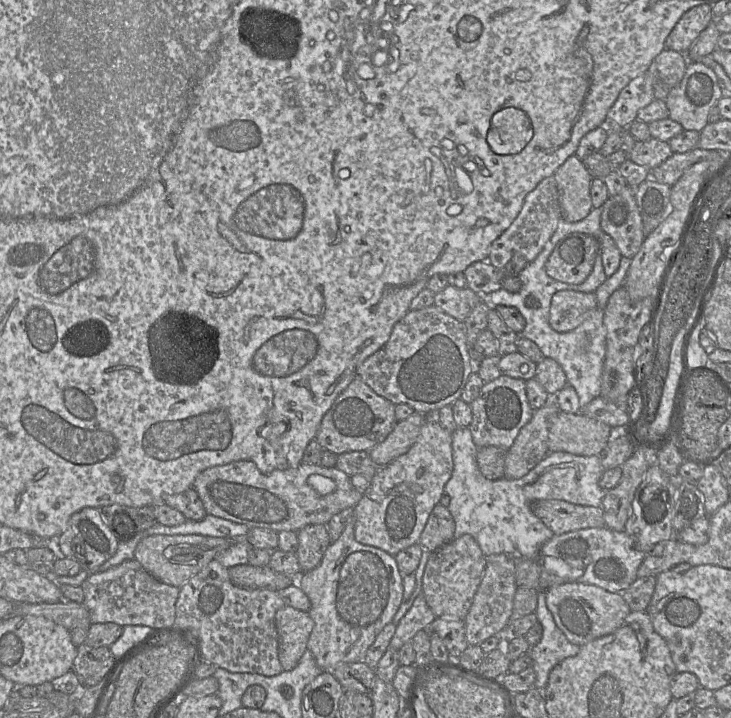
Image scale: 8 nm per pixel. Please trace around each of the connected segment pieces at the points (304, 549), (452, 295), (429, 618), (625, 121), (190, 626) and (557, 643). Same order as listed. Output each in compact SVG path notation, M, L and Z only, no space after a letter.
M311 524L298 532L296 555L301 573L306 573L317 567L331 543L326 524Z
M448 285L434 295L434 306L459 321L465 321L471 311L482 300L481 296L468 287Z
M421 592L396 626L395 634L388 648L400 650L407 641L413 639L418 631L427 629L435 619L436 616L428 606L425 596Z
M647 71L631 80L620 91L606 116L610 127L627 128L635 121L638 111L655 99L653 85L657 80L654 71Z
M213 559L179 588L172 629L194 645L198 658L202 661L229 672L275 676L283 671L278 656L279 644L275 626L275 614L283 606L285 603L278 591L236 587L229 578L228 568Z
M546 592L538 593L535 614L543 627L543 634L541 640L530 648L528 653L536 674L534 687L543 691L553 667L565 658L575 656L581 646L571 643L556 625L552 613L547 607Z

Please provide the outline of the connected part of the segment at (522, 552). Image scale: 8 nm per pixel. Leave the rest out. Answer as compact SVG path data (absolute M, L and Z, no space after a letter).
M457 427L452 433L453 471L444 486L444 494L450 498L447 509L455 523L454 538L464 534L471 535L485 557L506 553L516 559L535 558L540 548L554 533L537 516L533 514L530 504L534 500L564 500L582 506L601 507L606 491L599 486L604 472L598 455L580 456L567 452L549 452L528 474L520 479L501 478L488 480L480 472L476 456L478 447L474 444L468 427Z

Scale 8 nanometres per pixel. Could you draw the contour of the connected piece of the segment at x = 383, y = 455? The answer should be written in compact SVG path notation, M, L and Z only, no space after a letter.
M413 413L403 421L397 421L384 441L369 451L369 456L379 468L405 454L415 443L421 428L427 421L424 414Z

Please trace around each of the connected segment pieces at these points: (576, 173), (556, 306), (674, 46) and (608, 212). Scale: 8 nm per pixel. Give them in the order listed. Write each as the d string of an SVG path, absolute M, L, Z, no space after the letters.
M574 155L553 174L559 191L561 219L578 222L593 209L590 188L592 177L582 161Z
M558 291L552 296L549 324L558 333L571 331L578 327L596 306L597 298L594 292Z
M701 4L686 11L676 22L665 41L665 48L686 54L700 33L714 21L710 4Z
M625 187L602 206L601 229L615 242L623 257L632 259L640 250L646 235L636 204L634 188Z

